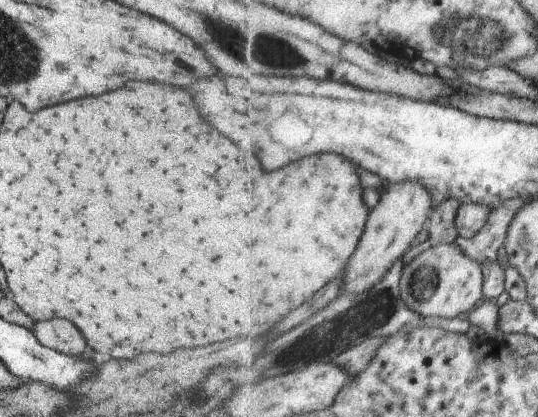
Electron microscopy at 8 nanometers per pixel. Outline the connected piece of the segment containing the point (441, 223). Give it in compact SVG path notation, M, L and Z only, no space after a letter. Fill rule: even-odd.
M449 199L433 210L427 223L427 240L413 244L407 254L403 256L405 266L427 249L439 245L455 244L457 237L460 236L456 225L456 216L460 205L459 200Z

